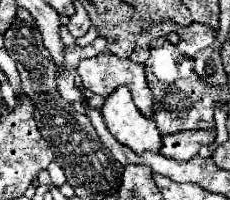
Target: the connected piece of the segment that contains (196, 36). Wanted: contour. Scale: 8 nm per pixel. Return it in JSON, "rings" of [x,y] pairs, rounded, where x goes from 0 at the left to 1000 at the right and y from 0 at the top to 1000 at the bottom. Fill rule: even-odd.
{"rings":[[[835,110],[826,130],[809,140],[783,140],[783,160],[765,160],[783,180],[783,260],[791,270],[817,270],[817,280],[843,280],[852,260],[870,260],[878,240],[913,230],[930,210],[930,170],[904,130],[878,130],[878,120],[852,120]]]}

